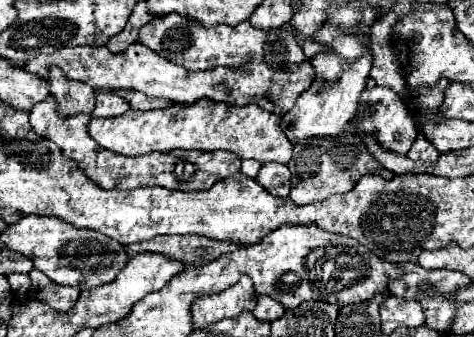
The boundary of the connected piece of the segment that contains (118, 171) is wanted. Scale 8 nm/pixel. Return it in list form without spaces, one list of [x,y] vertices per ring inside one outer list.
[[[53,98],[47,102],[39,102],[35,110],[31,110],[31,126],[33,130],[51,142],[55,142],[63,156],[71,158],[79,170],[87,178],[91,178],[99,188],[105,190],[131,190],[141,186],[161,186],[171,190],[207,190],[219,178],[227,178],[239,172],[241,160],[229,152],[201,152],[201,150],[171,150],[171,152],[151,152],[145,156],[121,156],[115,152],[107,152],[99,148],[99,144],[89,136],[87,124],[89,114],[75,114],[75,116],[61,116],[57,112],[57,104]]]

